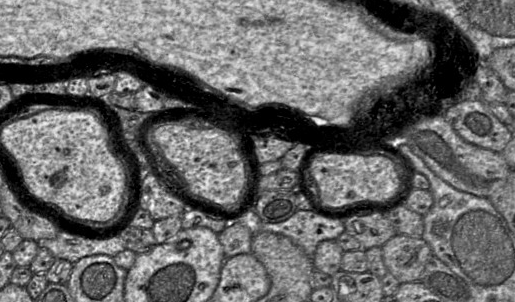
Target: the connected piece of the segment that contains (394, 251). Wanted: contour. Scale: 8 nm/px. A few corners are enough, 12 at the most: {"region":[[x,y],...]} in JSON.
{"region":[[396,234],[382,245],[388,273],[420,281],[433,255],[423,238]]}

